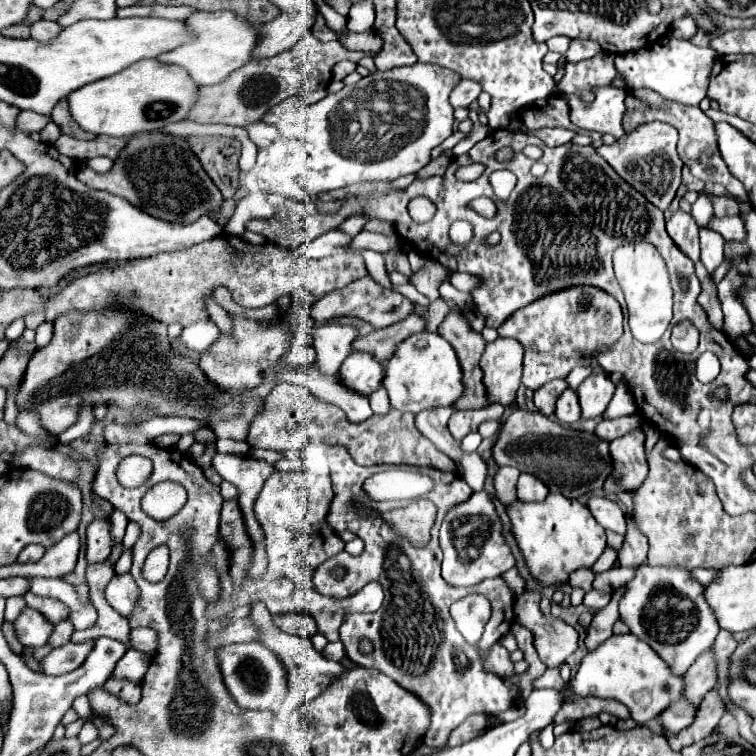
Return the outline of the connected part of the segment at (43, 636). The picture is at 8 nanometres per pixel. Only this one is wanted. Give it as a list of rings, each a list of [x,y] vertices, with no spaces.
[[[26,607],[12,625],[14,625],[18,641],[24,647],[42,647],[42,645],[46,645],[50,633],[54,629],[36,609],[30,609],[30,607]]]

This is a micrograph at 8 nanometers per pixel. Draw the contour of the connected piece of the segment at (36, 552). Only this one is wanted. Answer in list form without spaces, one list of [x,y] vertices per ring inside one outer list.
[[[28,545],[22,549],[22,553],[18,555],[18,563],[36,563],[42,555],[44,555],[44,547],[40,545]]]

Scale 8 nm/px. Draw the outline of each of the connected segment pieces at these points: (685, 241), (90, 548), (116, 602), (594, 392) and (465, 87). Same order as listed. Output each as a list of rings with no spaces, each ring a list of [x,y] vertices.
[[[676,211],[668,221],[666,221],[666,231],[674,239],[674,243],[692,259],[700,259],[700,245],[698,245],[698,225],[694,217],[686,211]]]
[[[88,525],[86,529],[86,561],[98,563],[106,561],[112,551],[110,525]]]
[[[120,575],[120,577],[114,577],[108,587],[106,587],[106,599],[108,603],[124,617],[130,617],[138,605],[138,585],[134,583],[132,575]]]
[[[608,373],[588,377],[580,387],[578,387],[578,399],[582,407],[582,419],[596,419],[604,413],[608,407],[608,401],[612,399],[616,385],[610,381]]]
[[[462,79],[462,81],[454,87],[454,91],[450,93],[450,105],[452,105],[454,109],[468,107],[472,101],[476,101],[476,99],[478,99],[480,91],[482,91],[482,87],[480,87],[480,85],[476,85],[474,81]]]

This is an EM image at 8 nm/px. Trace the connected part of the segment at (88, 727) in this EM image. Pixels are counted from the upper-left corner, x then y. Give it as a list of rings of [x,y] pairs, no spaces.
[[[86,721],[84,727],[80,729],[80,735],[78,735],[80,743],[82,743],[82,745],[84,745],[84,743],[90,743],[90,741],[94,741],[96,737],[98,737],[98,727],[96,727],[92,721]]]

